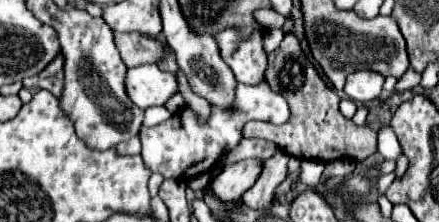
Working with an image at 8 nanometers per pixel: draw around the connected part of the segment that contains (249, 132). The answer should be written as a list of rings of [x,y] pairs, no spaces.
[[[286,35],[284,41],[280,43],[280,47],[276,49],[276,53],[272,53],[268,57],[268,69],[266,69],[266,83],[270,85],[272,91],[280,93],[288,105],[290,105],[290,119],[284,125],[268,125],[262,121],[252,121],[248,125],[244,125],[244,137],[258,137],[258,139],[268,139],[272,143],[276,143],[284,153],[296,157],[296,159],[314,159],[314,161],[330,161],[336,157],[350,157],[356,161],[364,161],[366,157],[370,157],[376,151],[376,133],[368,127],[356,127],[350,119],[346,119],[340,111],[338,111],[338,101],[340,97],[320,79],[320,75],[316,73],[314,65],[308,63],[306,55],[300,51],[300,45],[296,41],[294,35]]]

